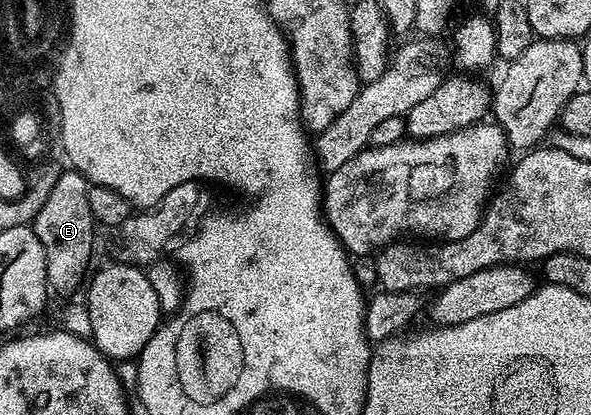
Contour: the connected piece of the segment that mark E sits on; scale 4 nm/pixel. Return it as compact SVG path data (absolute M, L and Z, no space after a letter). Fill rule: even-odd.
M76 171L58 172L57 182L47 195L43 207L31 222L39 243L43 243L43 255L47 259L47 279L50 290L69 293L77 284L84 282L85 271L93 257L93 227L95 220L88 203L89 181Z

